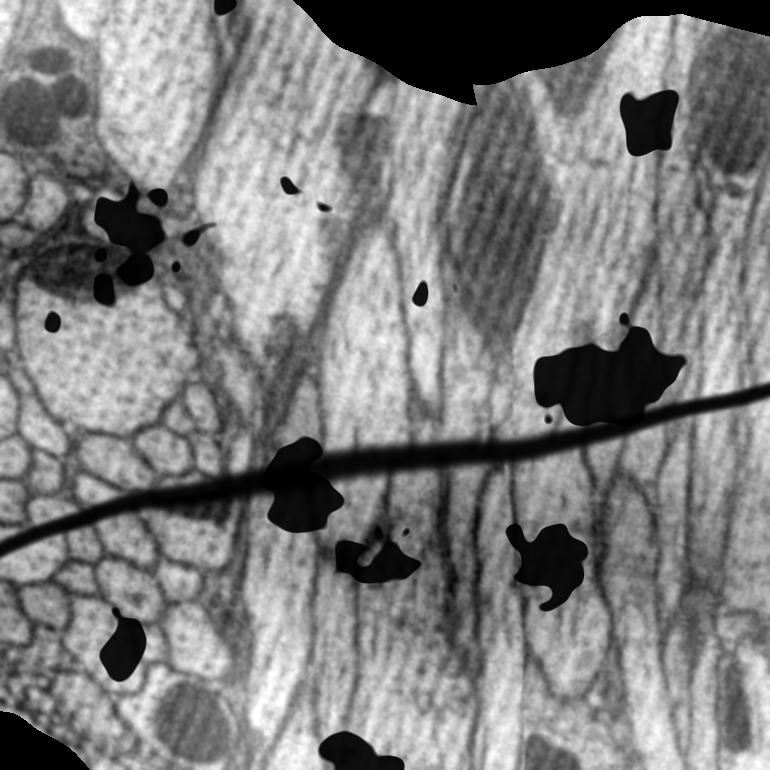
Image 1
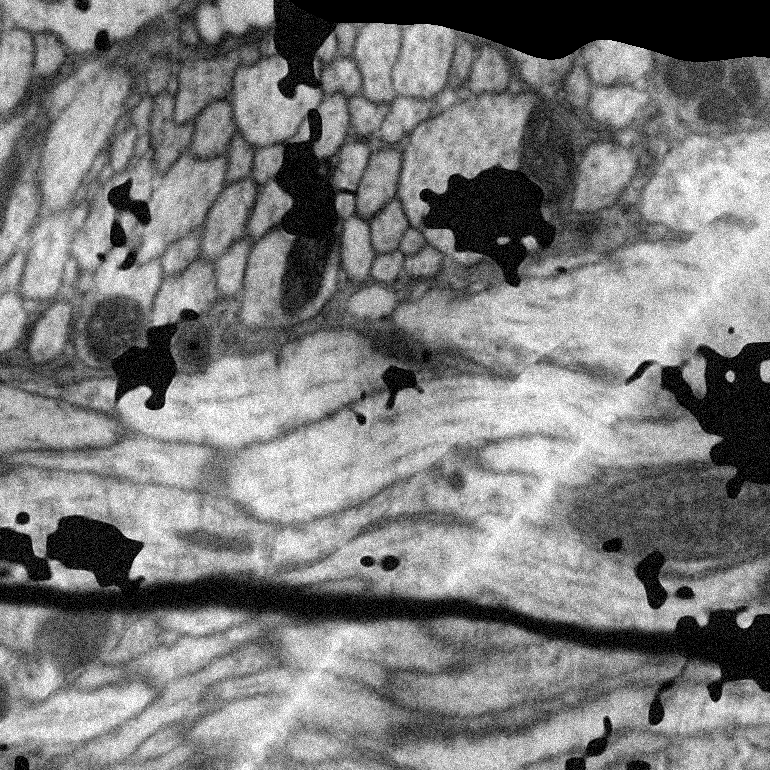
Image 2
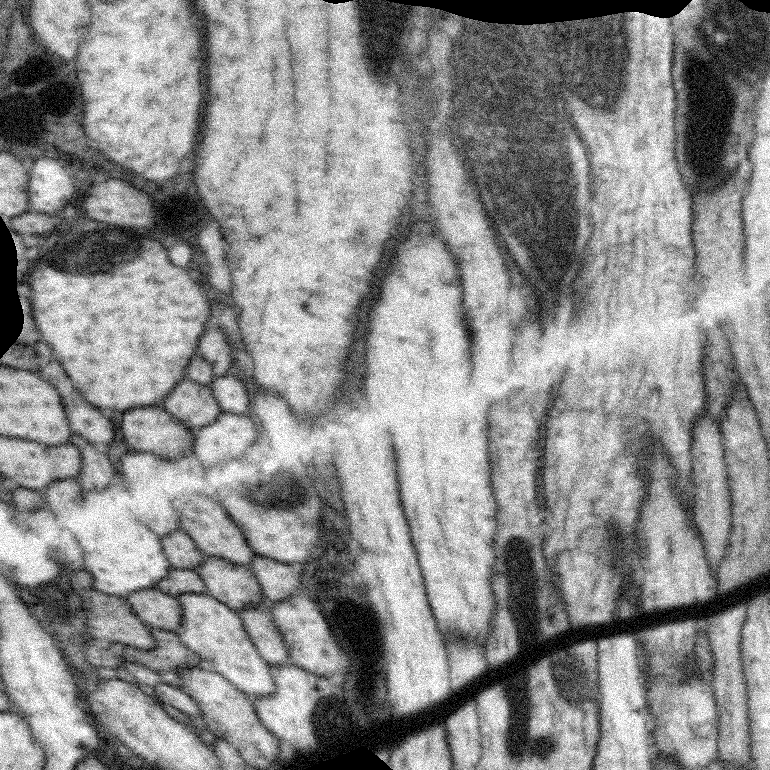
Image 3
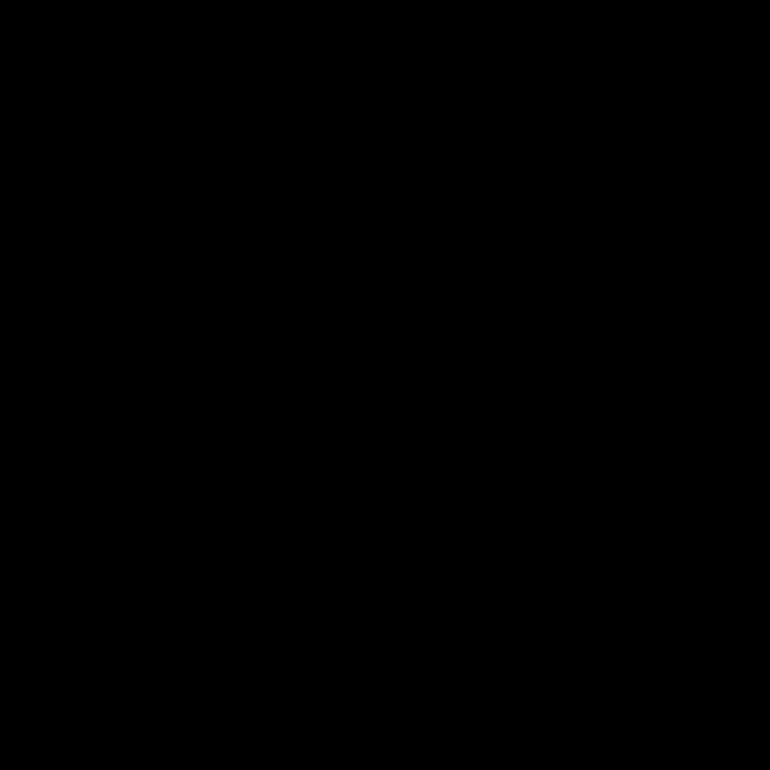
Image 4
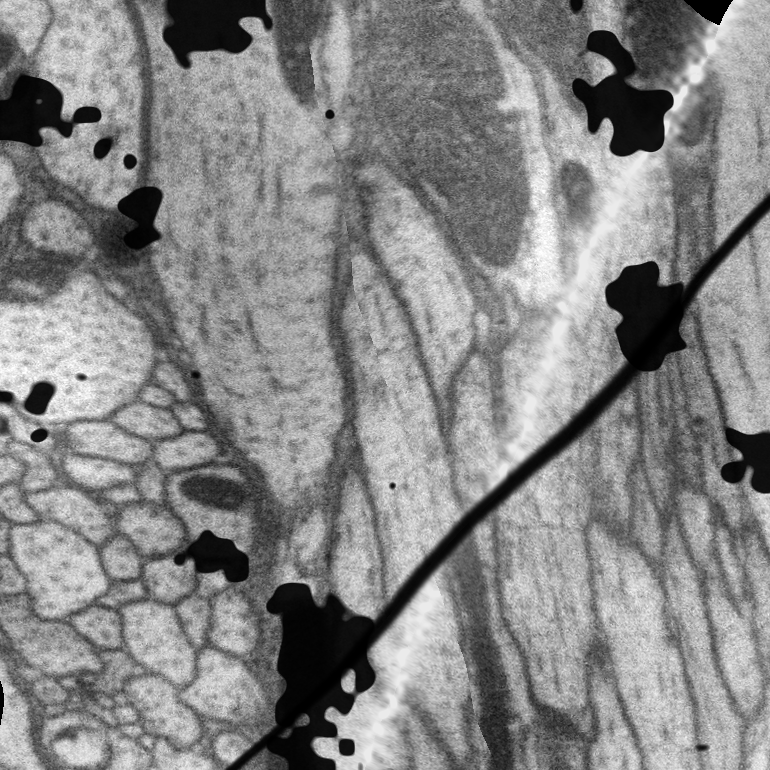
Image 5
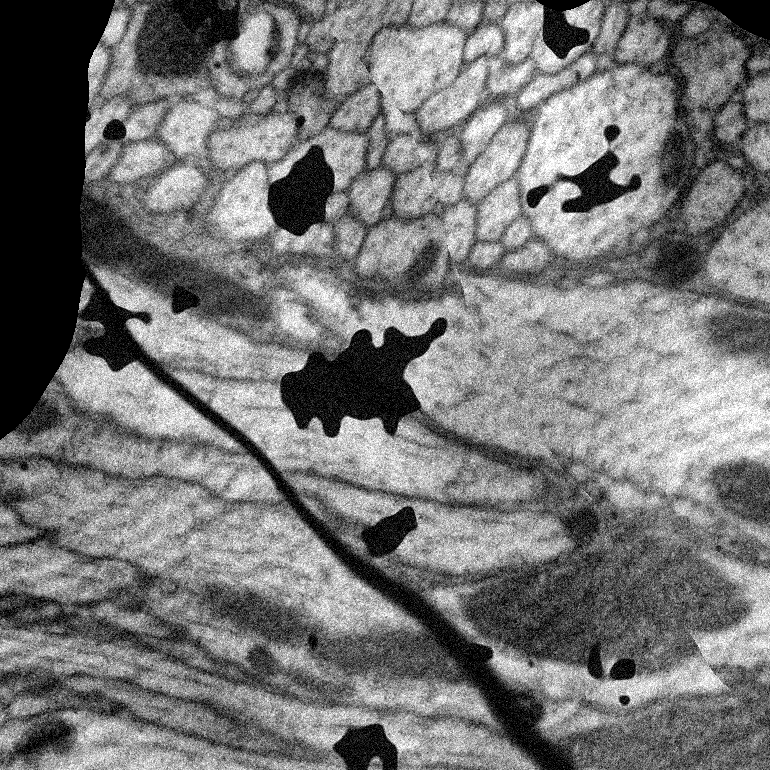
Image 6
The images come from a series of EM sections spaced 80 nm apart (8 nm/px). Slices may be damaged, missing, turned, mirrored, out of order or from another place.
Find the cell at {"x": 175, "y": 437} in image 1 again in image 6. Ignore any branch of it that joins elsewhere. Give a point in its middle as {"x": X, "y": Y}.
{"x": 497, "y": 210}

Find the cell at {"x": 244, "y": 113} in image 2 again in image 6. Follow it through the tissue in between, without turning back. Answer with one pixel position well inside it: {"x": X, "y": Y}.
{"x": 408, "y": 66}

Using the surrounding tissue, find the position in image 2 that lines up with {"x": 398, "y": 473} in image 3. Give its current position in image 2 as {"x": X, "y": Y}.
{"x": 312, "y": 422}

